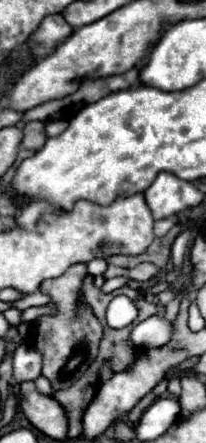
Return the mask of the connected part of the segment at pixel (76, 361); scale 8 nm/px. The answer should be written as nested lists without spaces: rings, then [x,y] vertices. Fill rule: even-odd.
[[[76,263],[76,265],[68,267],[64,275],[46,279],[44,283],[40,283],[40,291],[52,299],[58,313],[42,315],[34,321],[32,335],[36,339],[32,339],[32,343],[34,343],[34,349],[42,355],[42,375],[52,383],[52,387],[56,391],[70,387],[72,383],[76,383],[82,377],[82,373],[94,361],[94,357],[98,353],[98,343],[102,339],[100,321],[96,319],[96,315],[92,315],[92,309],[80,299],[82,281],[86,275],[88,275],[86,265]]]

